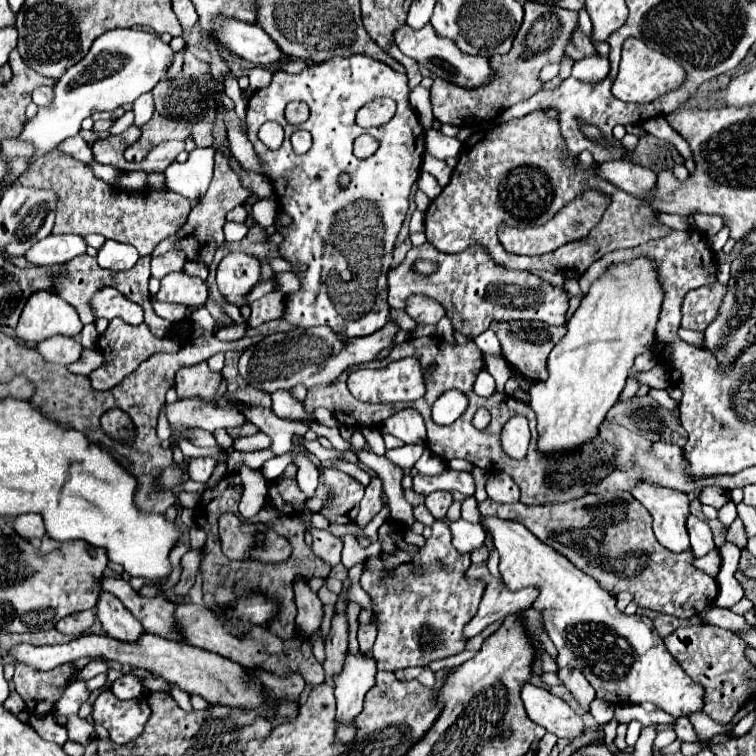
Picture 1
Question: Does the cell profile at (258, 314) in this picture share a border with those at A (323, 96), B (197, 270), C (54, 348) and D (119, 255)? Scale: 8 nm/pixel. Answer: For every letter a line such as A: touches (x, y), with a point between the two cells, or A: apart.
A: touches (282, 306)
B: apart
C: apart
D: apart

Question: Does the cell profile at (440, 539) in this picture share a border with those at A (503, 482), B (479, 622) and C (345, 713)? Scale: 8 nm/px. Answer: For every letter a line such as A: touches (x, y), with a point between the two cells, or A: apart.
A: apart
B: touches (479, 601)
C: touches (374, 660)

